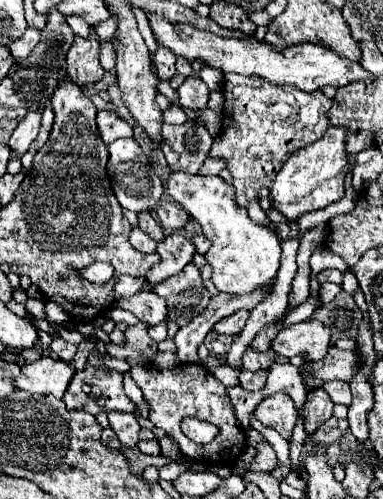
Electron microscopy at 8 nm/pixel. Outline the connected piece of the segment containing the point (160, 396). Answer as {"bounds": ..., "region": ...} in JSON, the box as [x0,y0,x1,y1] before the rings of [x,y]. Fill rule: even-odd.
{"bounds":[130,364,246,464],"region":[[[148,364],[148,366],[132,366],[130,376],[144,394],[150,412],[148,418],[154,422],[154,426],[162,428],[172,440],[178,442],[180,452],[184,456],[222,464],[232,464],[238,458],[238,454],[246,446],[244,430],[240,430],[236,424],[234,408],[226,394],[226,388],[208,370],[204,370],[200,364],[178,364],[174,370],[160,370],[154,364]],[[184,418],[200,418],[214,424],[218,428],[218,436],[210,444],[192,442],[188,436],[184,436],[180,428]]]}

